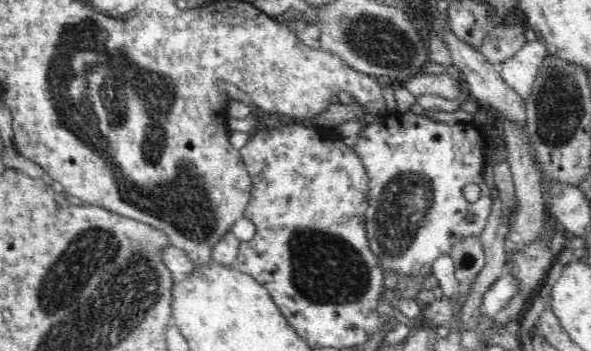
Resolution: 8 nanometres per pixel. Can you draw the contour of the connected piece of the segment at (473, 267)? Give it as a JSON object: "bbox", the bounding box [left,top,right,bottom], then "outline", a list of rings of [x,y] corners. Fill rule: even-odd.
{"bbox":[452,236,486,288],"outline":[[[467,236],[452,249],[453,263],[457,278],[463,288],[469,288],[486,264],[483,243],[479,236]]]}

